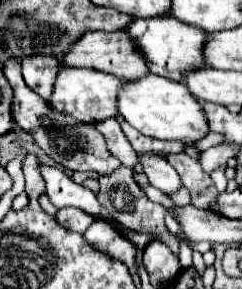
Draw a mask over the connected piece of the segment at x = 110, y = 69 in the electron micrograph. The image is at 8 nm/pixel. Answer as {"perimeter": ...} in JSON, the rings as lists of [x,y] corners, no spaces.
{"perimeter":[[[124,30],[120,32],[86,32],[70,50],[66,50],[66,58],[62,58],[64,66],[86,66],[94,68],[106,74],[114,74],[118,78],[138,78],[142,74],[148,74],[146,62],[142,60],[142,54],[138,54],[138,48],[134,48],[134,42],[130,42],[128,34]]]}

